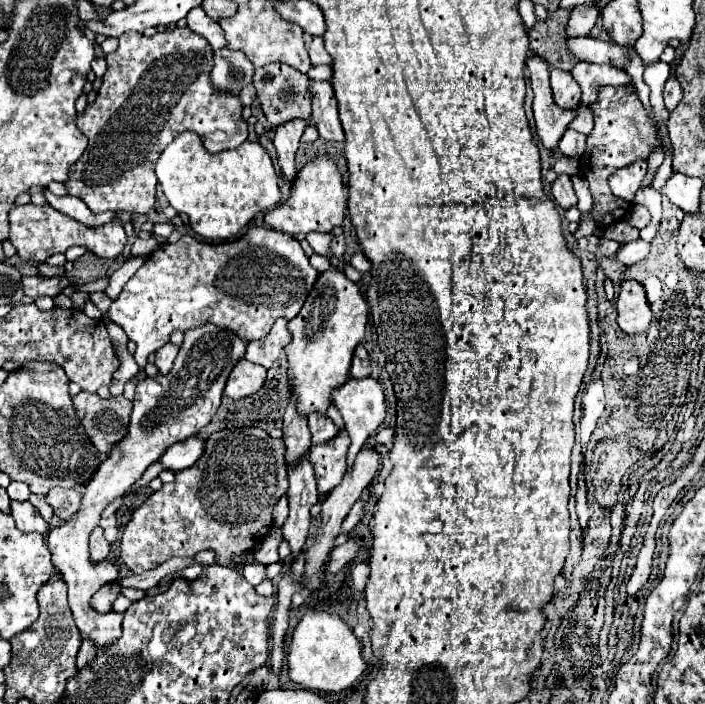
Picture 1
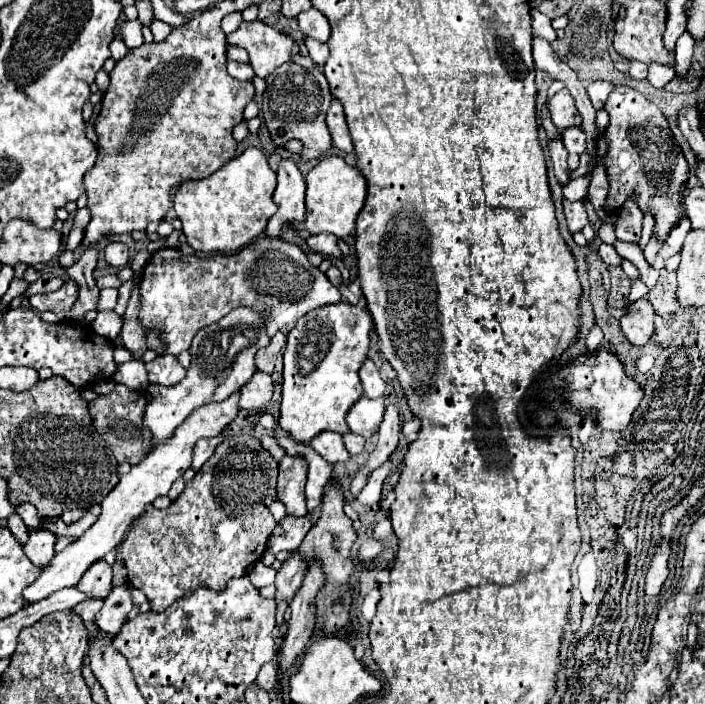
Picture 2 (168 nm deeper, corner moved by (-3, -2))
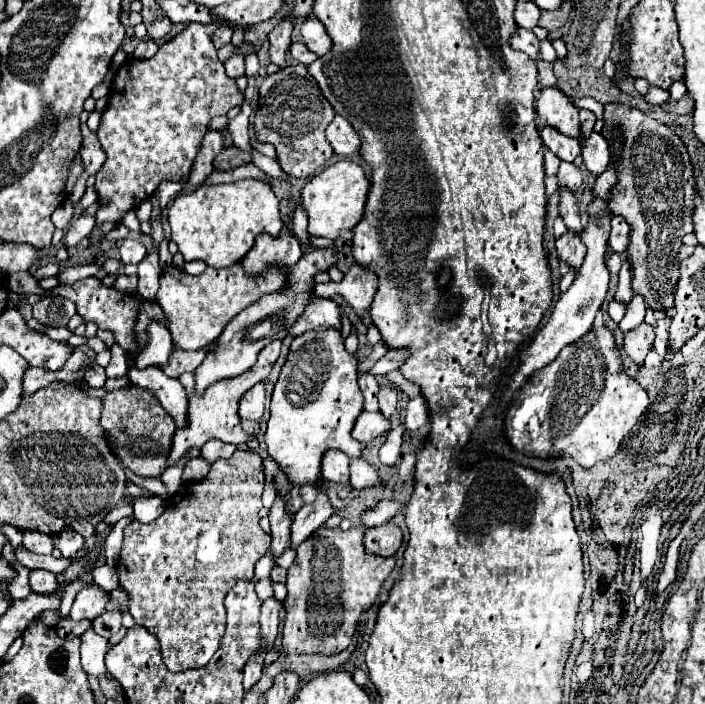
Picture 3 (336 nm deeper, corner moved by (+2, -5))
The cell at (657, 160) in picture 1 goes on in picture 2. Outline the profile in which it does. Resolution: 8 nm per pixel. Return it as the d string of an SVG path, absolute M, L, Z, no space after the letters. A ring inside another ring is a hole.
M645 214L645 220L643 220L643 236L639 240L639 248L645 250L649 238L651 238L651 230L653 230L653 216L651 214Z

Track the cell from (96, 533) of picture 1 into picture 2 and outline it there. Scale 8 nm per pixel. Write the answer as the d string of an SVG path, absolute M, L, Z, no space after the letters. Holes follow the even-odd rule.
M105 560L95 562L83 574L83 578L79 580L77 590L81 590L83 594L87 594L89 598L105 600L111 594L111 590L113 590L113 584L111 584L111 566Z

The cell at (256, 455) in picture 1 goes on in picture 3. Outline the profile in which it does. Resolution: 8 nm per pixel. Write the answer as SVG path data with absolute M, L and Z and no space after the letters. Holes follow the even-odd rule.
M236 449L232 457L214 461L202 481L184 483L178 493L166 501L166 509L156 521L144 525L134 519L124 529L124 545L116 565L120 587L132 599L130 615L136 625L144 625L158 637L162 657L170 671L202 667L218 651L226 625L224 597L238 579L254 579L254 563L270 545L270 535L260 527L258 519L262 489L262 457L250 449Z

